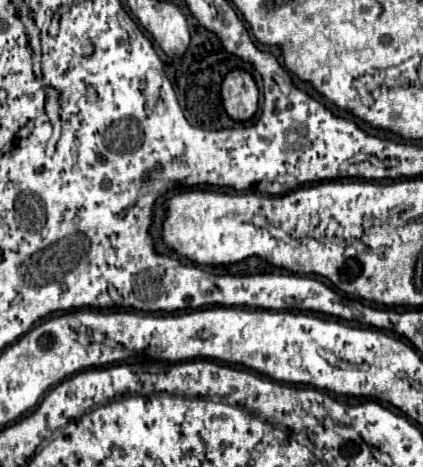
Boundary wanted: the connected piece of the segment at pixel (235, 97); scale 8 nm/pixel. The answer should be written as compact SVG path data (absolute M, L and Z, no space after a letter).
M233 69L221 83L221 101L233 121L249 121L257 111L257 85L249 71Z

